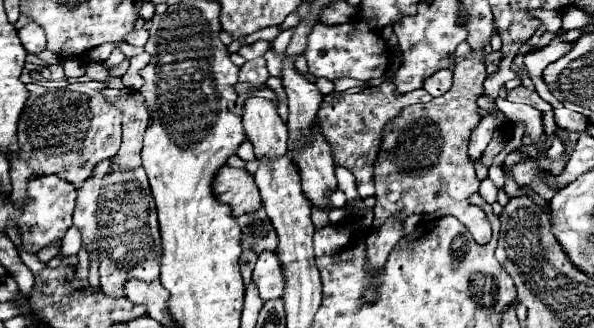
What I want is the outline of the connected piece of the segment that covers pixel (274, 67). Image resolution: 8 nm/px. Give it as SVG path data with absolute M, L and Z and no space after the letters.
M269 48L269 50L263 54L263 58L267 60L267 68L269 68L269 74L281 80L281 66L285 64L285 52L277 54L273 48Z

